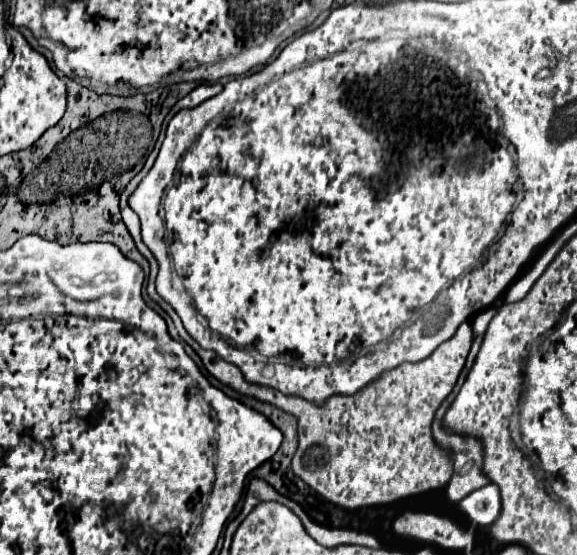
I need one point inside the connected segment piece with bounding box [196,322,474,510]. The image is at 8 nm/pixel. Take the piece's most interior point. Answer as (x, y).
(378, 448)

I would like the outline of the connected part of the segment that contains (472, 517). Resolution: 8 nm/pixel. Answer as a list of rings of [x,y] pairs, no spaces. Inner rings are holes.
[[[488,484],[480,490],[474,490],[464,500],[458,502],[458,508],[466,514],[466,518],[472,524],[490,526],[492,522],[496,522],[496,518],[500,516],[500,510],[502,510],[500,488],[494,484]]]

